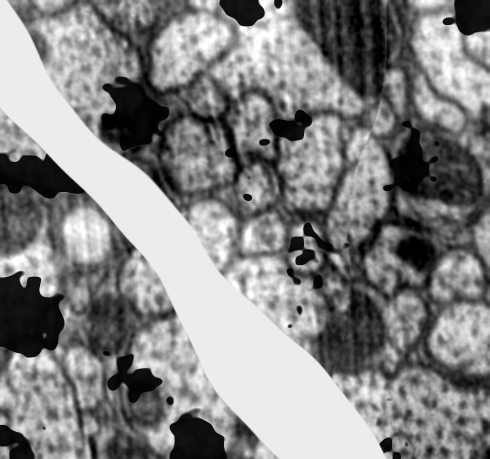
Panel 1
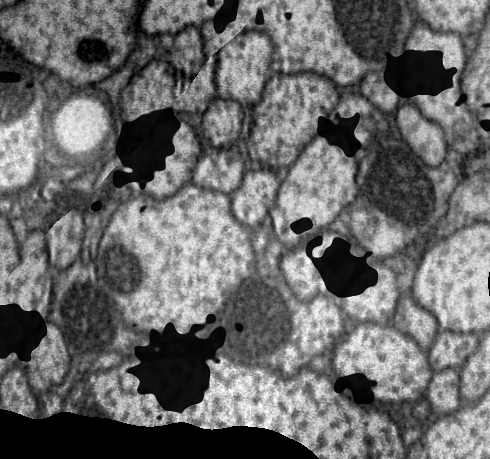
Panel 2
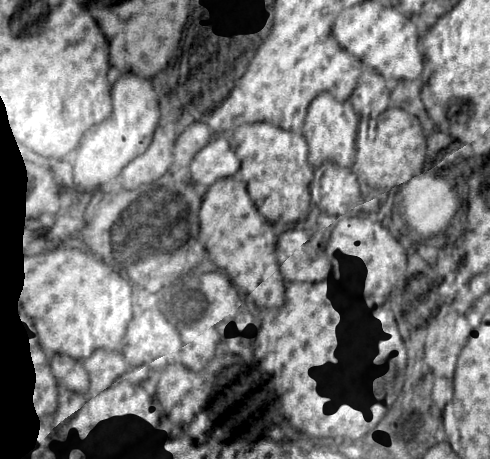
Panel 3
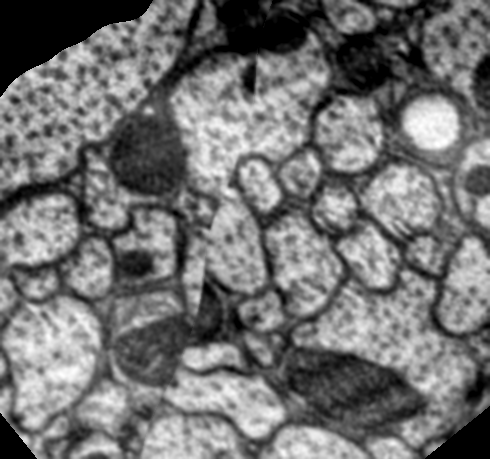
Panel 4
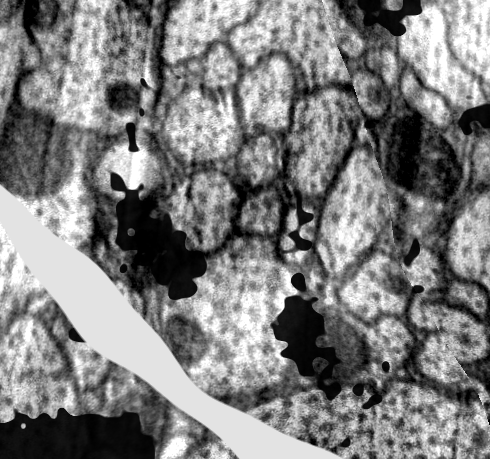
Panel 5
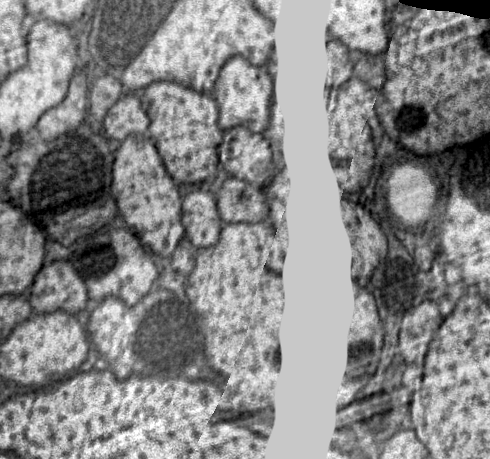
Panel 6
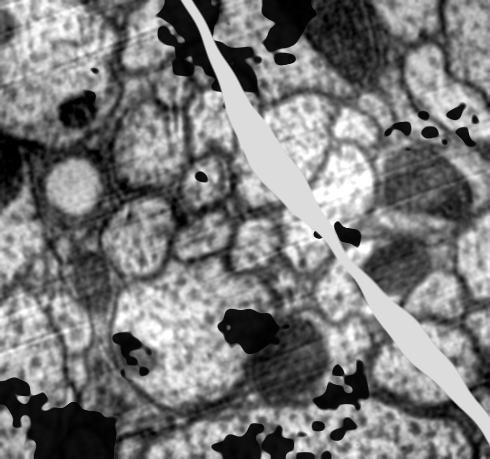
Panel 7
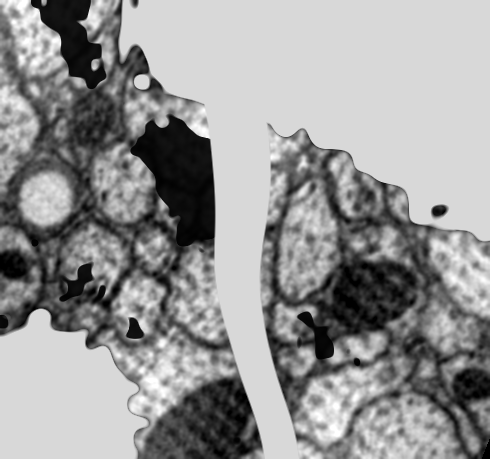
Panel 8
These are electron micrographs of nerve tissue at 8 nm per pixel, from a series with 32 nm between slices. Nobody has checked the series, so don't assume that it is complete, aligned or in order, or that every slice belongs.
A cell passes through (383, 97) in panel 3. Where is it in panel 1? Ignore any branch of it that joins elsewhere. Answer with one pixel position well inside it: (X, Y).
(206, 102)

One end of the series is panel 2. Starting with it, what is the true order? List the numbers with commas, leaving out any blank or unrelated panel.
2, 8, 5, 4, 1, 6, 3, 7

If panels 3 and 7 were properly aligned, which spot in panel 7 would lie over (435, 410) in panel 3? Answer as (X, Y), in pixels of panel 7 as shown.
(84, 392)

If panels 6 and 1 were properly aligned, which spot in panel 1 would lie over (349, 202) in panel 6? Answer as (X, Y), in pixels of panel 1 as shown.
(193, 204)

